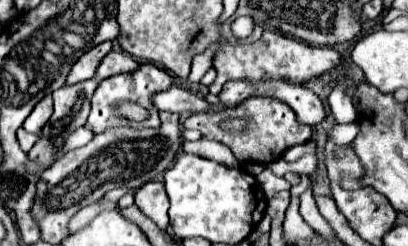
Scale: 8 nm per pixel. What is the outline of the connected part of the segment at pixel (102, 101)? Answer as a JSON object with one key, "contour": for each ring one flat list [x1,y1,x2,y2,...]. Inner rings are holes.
{"contour":[[148,62,140,64,140,68,138,68,136,72,132,72,132,74,118,74,118,76,114,76,114,78,106,78,104,82,100,82,98,90,96,90,94,96,92,96,92,112,90,112,90,116,88,116,86,128,92,130,94,134,98,134,98,132,102,132,102,130,106,130,106,128,110,128,110,126,128,125,137,129,159,128,161,125,159,112,158,110,154,110,154,104,150,102,150,98,152,98,154,94,162,92,162,90,168,90,170,86,172,86,170,74,168,74,166,70,160,70,160,68,154,66,154,64,148,64],[118,100,134,100,134,102,142,104,142,106,150,112,150,118,148,118,146,122,135,122,122,120,122,118,114,116,114,104,116,104]]}

